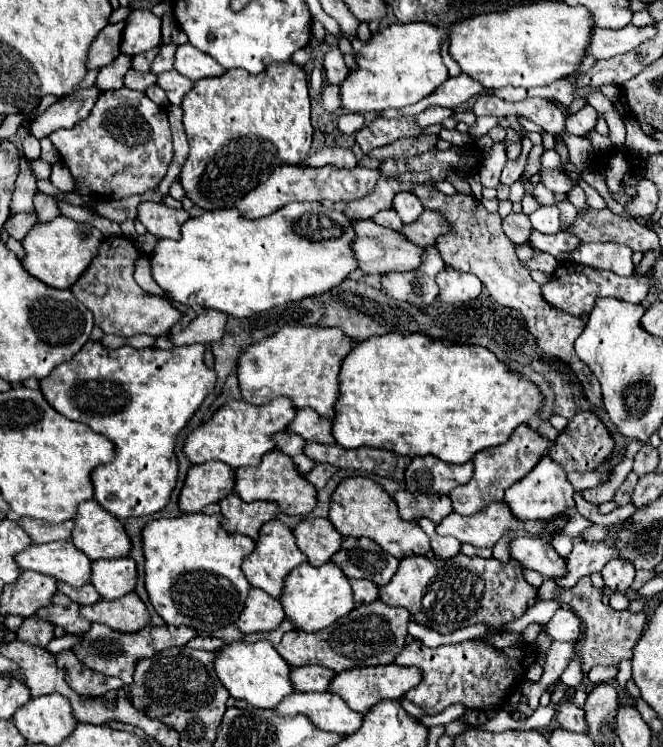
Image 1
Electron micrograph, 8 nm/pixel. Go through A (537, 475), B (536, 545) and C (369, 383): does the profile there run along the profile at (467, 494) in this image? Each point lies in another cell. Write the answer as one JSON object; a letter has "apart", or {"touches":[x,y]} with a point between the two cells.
{"A":{"touches":[523,477]},"B":"apart","C":{"touches":[501,443]}}

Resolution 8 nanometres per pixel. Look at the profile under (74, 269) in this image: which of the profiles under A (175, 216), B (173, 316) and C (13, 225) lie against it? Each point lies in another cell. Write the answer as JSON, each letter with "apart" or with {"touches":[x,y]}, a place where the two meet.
{"A":"apart","B":{"touches":[90,263]},"C":{"touches":[29,231]}}

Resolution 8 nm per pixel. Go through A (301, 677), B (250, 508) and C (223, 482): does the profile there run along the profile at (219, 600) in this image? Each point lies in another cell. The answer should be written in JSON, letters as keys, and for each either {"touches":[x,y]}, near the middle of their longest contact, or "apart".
{"A":"apart","B":{"touches":[233,531]},"C":{"touches":[192,512]}}

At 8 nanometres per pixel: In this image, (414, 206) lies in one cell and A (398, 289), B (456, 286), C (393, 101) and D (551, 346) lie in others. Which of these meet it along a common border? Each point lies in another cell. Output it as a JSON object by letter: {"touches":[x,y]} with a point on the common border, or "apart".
{"A":"apart","B":"apart","C":"apart","D":{"touches":[418,199]}}

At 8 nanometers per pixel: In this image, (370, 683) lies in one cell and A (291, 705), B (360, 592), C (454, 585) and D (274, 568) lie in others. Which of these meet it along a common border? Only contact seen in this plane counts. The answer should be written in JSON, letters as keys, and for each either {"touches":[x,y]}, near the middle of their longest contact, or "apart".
{"A":{"touches":[344,702]},"B":"apart","C":"apart","D":"apart"}

